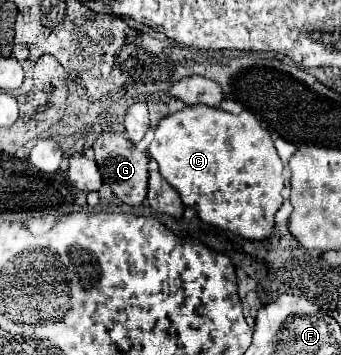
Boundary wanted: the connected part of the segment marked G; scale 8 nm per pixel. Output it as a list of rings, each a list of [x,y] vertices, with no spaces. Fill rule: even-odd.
[[[101,133],[93,143],[93,151],[95,151],[95,161],[103,175],[103,181],[111,187],[111,191],[123,203],[139,207],[147,197],[149,155],[137,151],[135,145],[129,139],[125,139],[125,135],[121,135],[121,133]]]

